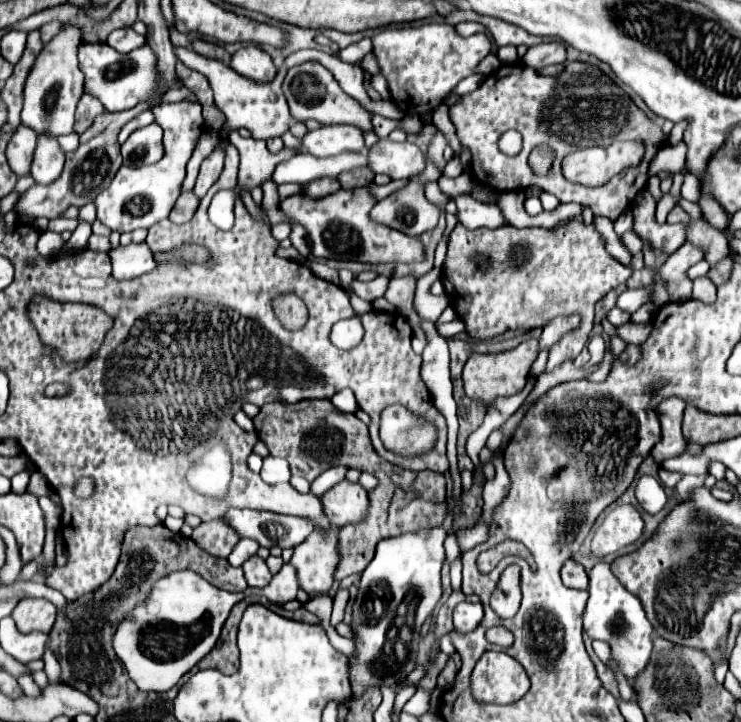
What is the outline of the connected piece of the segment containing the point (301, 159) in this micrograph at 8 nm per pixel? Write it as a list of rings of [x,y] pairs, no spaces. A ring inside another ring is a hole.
[[[343,151],[341,155],[317,159],[311,155],[297,155],[289,159],[289,163],[281,163],[281,167],[275,169],[273,181],[277,185],[281,183],[309,183],[313,179],[321,177],[337,177],[343,171],[351,171],[357,167],[367,167],[369,159],[361,151]]]

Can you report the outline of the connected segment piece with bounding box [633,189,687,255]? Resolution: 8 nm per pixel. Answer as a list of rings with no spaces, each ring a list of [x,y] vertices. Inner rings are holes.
[[[645,189],[641,195],[637,195],[637,203],[633,207],[633,231],[653,251],[671,255],[685,243],[687,225],[659,225],[653,217],[653,197]]]

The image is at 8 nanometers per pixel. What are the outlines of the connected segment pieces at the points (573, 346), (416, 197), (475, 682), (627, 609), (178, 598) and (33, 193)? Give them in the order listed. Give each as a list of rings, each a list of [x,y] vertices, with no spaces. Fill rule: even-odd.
[[[573,219],[557,229],[543,229],[543,227],[501,227],[501,229],[465,229],[457,225],[449,237],[449,249],[443,263],[441,281],[445,287],[445,293],[449,297],[449,305],[455,309],[457,317],[465,323],[465,331],[473,339],[491,339],[497,335],[503,335],[505,331],[517,331],[517,329],[543,329],[549,321],[553,321],[559,315],[579,315],[581,323],[577,331],[565,333],[549,351],[545,372],[549,373],[563,363],[567,357],[577,357],[581,349],[585,347],[589,333],[593,329],[593,307],[599,299],[603,299],[611,289],[625,283],[631,277],[631,269],[627,265],[621,265],[617,259],[613,259],[605,251],[603,237],[597,233],[593,225],[585,227],[585,223]],[[475,257],[489,259],[487,271],[481,271],[473,259]]]
[[[427,161],[425,171],[423,171],[421,175],[413,177],[411,183],[409,183],[405,189],[391,193],[389,197],[381,199],[381,201],[373,207],[371,219],[377,221],[377,223],[383,223],[383,225],[387,225],[387,227],[393,227],[393,229],[397,229],[397,231],[401,231],[401,233],[405,233],[405,235],[411,235],[411,237],[419,237],[421,233],[433,229],[433,227],[437,225],[437,221],[439,221],[441,209],[425,199],[425,195],[423,195],[423,183],[427,183],[427,181],[437,181],[439,177],[441,177],[441,171],[439,171],[431,161]]]
[[[487,651],[477,661],[471,675],[473,695],[485,703],[509,705],[521,699],[531,683],[521,663],[517,663],[507,653]]]
[[[597,563],[589,569],[589,599],[583,611],[583,631],[591,639],[601,639],[611,645],[613,661],[621,667],[629,681],[649,663],[653,649],[653,627],[635,595],[631,595],[611,573],[609,563]]]
[[[287,563],[263,589],[247,589],[241,593],[217,589],[195,571],[177,571],[161,579],[151,591],[149,599],[143,605],[137,605],[133,613],[125,617],[125,621],[115,631],[113,647],[127,667],[129,677],[135,681],[137,687],[141,687],[141,691],[169,691],[193,665],[197,665],[215,647],[221,635],[221,627],[235,603],[251,593],[261,593],[271,603],[283,605],[295,599],[297,591],[299,587],[295,571]]]
[[[161,97],[141,103],[129,111],[121,111],[121,113],[103,113],[99,115],[91,127],[85,129],[85,133],[81,135],[81,143],[73,153],[65,153],[65,169],[61,173],[61,177],[57,181],[53,181],[51,185],[33,185],[29,191],[25,191],[21,195],[21,201],[15,207],[17,215],[25,215],[31,219],[37,217],[47,217],[47,219],[57,219],[63,211],[67,211],[71,205],[83,207],[91,201],[95,201],[95,197],[109,187],[109,183],[115,177],[115,171],[121,167],[121,151],[119,151],[119,143],[117,143],[117,133],[119,129],[133,119],[135,115],[139,115],[141,111],[149,109],[153,103],[157,103]]]

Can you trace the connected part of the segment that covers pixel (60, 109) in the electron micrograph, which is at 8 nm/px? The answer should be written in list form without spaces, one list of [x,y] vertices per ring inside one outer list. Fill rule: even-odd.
[[[71,21],[63,25],[65,27],[61,27],[61,33],[43,45],[27,75],[23,89],[25,101],[21,111],[21,123],[31,127],[37,135],[51,133],[53,137],[59,137],[71,133],[75,123],[75,107],[79,103],[79,97],[83,95],[83,73],[77,63],[77,49],[83,43],[81,29],[77,27],[77,23]]]

